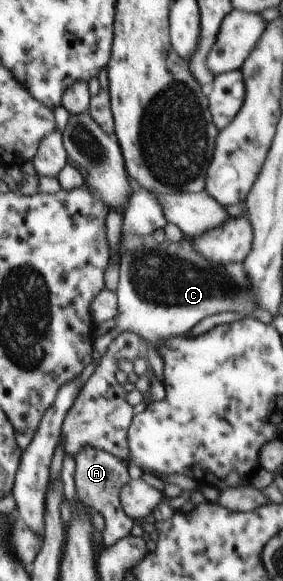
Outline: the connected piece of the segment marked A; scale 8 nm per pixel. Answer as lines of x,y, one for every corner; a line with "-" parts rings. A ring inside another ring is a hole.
84,447
80,453
73,456
76,461
76,496
89,509
94,509
104,517
104,531
102,531
103,547
112,547
120,539
130,534
135,523
122,509
120,503
120,489
128,483
129,477
127,462
122,462
102,449

